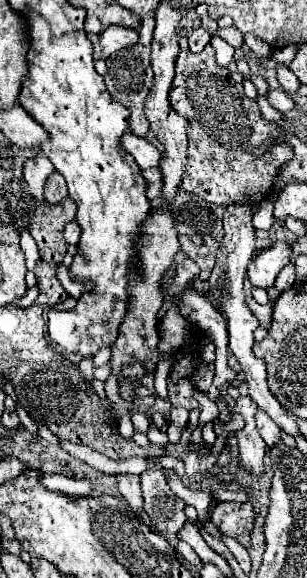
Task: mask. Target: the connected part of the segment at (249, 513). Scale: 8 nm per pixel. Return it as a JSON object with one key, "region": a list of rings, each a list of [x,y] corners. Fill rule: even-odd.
{"region":[[[220,502],[211,520],[220,528],[224,536],[238,540],[242,546],[250,548],[250,532],[254,528],[254,508],[250,502]]]}

